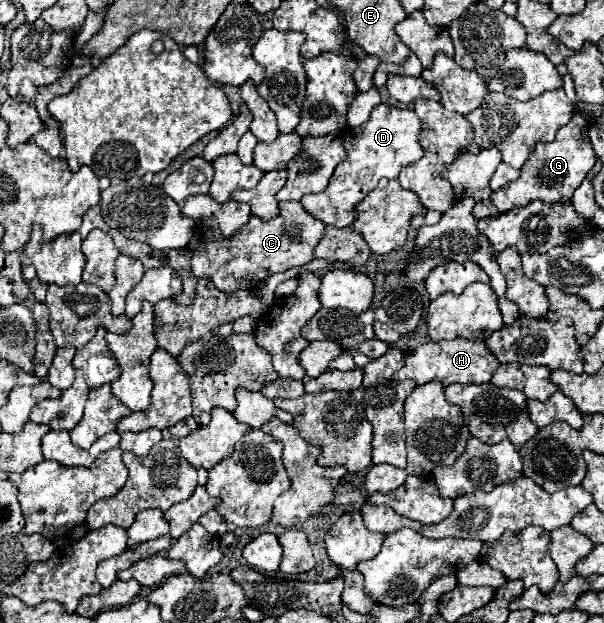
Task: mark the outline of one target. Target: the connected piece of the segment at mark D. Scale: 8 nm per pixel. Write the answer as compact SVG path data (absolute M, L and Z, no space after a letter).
M378 104L364 126L344 136L344 148L348 156L342 164L336 166L332 180L328 182L328 188L324 188L324 192L304 196L302 206L324 224L332 224L338 228L350 226L356 218L354 212L356 204L364 200L364 196L372 188L376 188L380 178L396 178L402 166L422 158L418 132L420 132L420 120L414 114L414 110Z

